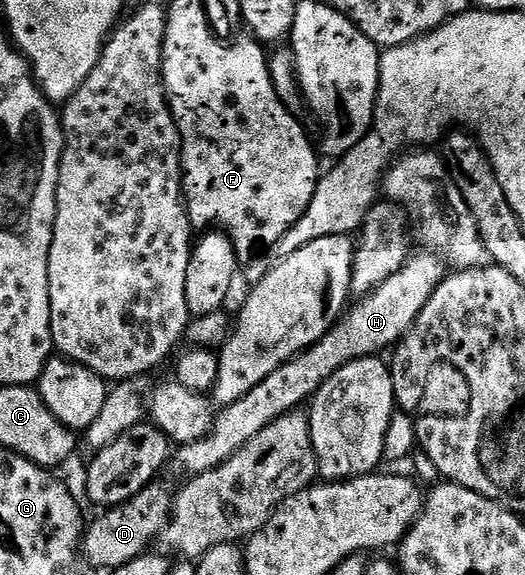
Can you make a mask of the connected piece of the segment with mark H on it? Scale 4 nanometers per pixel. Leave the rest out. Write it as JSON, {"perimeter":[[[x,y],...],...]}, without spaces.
{"perimeter":[[[428,250],[422,253],[422,256],[410,255],[404,266],[391,274],[391,278],[387,278],[387,282],[380,284],[369,295],[360,297],[356,301],[357,305],[354,303],[317,344],[279,366],[275,374],[267,374],[267,378],[263,378],[263,382],[259,382],[255,390],[239,398],[239,402],[224,405],[214,415],[208,434],[190,444],[180,445],[172,453],[171,468],[177,472],[186,472],[186,477],[189,478],[207,470],[215,470],[223,462],[230,460],[244,444],[251,442],[255,434],[271,426],[281,416],[312,401],[323,382],[331,378],[331,374],[359,358],[376,356],[384,353],[384,348],[389,350],[396,346],[407,334],[407,330],[411,330],[415,318],[419,318],[423,306],[427,306],[431,294],[447,275],[447,265],[440,256]]]}

